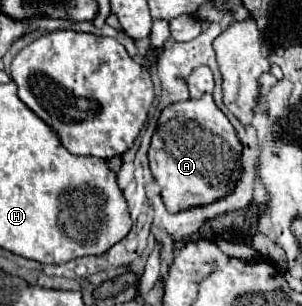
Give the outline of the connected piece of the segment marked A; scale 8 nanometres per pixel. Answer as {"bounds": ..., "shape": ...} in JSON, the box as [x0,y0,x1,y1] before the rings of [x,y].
{"bounds":[148,93,242,213],"shape":[[[204,93],[200,99],[168,105],[160,113],[148,151],[152,175],[162,189],[162,201],[170,213],[206,205],[228,195],[242,175],[240,155],[242,145],[236,137],[236,131],[228,117],[214,105],[210,93]]]}

